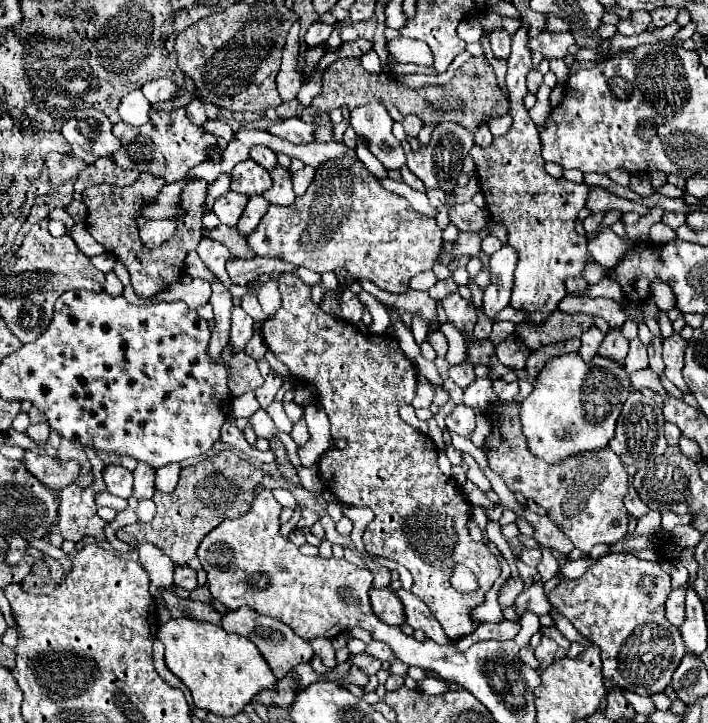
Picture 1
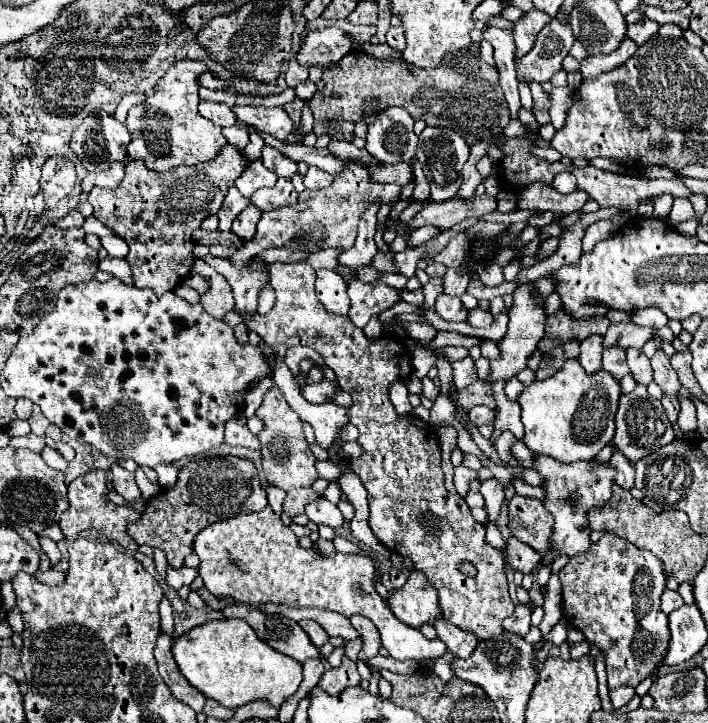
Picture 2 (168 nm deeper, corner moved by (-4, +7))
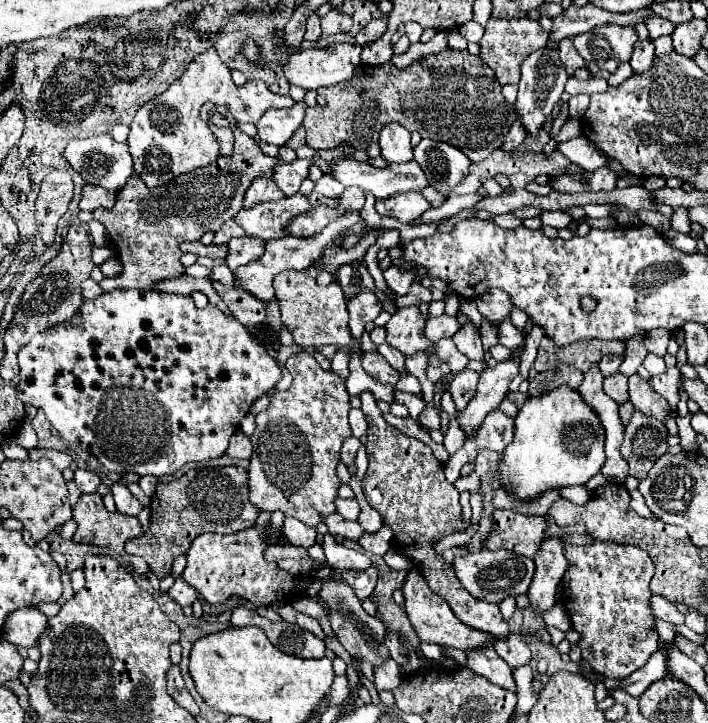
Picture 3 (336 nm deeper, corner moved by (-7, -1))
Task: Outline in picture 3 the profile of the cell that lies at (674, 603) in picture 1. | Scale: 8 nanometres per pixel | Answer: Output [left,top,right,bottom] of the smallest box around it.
[649,596,685,626]

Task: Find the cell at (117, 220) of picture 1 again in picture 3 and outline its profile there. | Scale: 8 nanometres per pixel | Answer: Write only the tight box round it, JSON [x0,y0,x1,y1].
[93,130,279,292]

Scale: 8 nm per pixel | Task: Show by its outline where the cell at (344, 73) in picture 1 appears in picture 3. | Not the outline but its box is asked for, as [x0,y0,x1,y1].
[303,48,517,162]

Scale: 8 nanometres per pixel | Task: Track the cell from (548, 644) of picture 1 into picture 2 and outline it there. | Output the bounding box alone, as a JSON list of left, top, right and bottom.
[540,572,562,634]

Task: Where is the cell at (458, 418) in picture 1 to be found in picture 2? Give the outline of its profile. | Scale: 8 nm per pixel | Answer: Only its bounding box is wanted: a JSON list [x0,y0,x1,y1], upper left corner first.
[468,406,496,426]

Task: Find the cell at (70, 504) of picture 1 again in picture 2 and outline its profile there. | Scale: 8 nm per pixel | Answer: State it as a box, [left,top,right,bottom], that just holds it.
[60,470,140,556]

